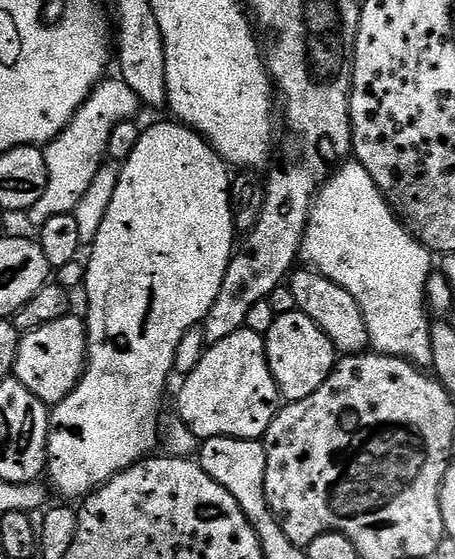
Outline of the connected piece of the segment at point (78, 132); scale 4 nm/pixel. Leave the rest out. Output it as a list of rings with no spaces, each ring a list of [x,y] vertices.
[[[106,78],[95,85],[93,93],[85,99],[83,106],[79,106],[68,126],[50,144],[44,145],[47,190],[27,213],[27,219],[34,224],[34,229],[40,230],[49,219],[55,218],[55,214],[73,213],[77,209],[95,174],[99,174],[102,164],[106,163],[107,141],[111,138],[111,130],[123,122],[133,120],[136,112],[142,111],[142,108],[135,90],[131,90],[131,86],[119,78]]]

